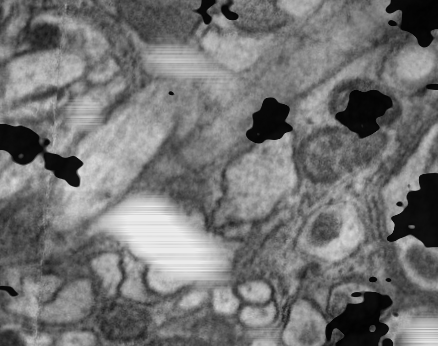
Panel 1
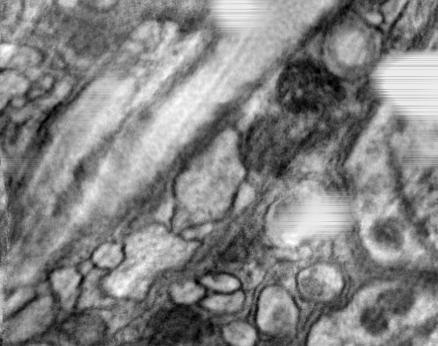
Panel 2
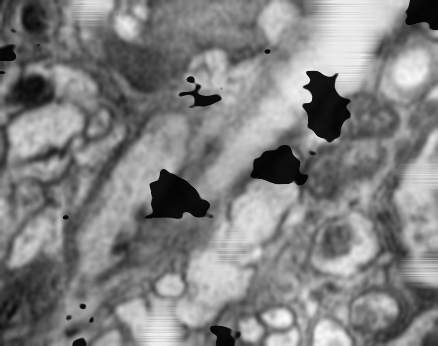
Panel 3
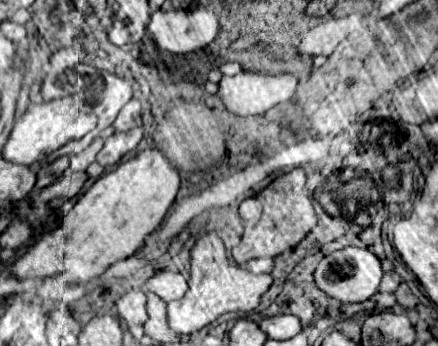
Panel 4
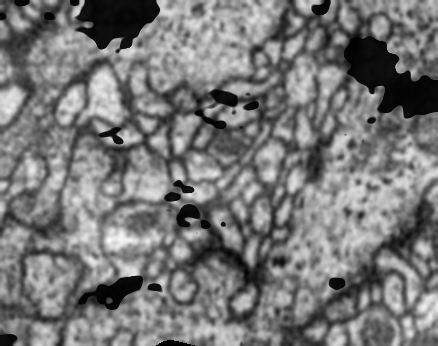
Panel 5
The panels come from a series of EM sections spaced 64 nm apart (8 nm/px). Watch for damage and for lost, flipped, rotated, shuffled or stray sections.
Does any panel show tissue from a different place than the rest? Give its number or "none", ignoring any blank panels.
5

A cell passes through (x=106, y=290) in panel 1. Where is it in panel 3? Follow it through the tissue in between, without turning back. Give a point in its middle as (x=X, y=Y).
(x=133, y=313)

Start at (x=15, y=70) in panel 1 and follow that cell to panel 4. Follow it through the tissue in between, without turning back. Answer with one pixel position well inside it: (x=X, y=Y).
(x=42, y=131)

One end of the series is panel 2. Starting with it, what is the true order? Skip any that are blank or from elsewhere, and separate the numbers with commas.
2, 3, 1, 4

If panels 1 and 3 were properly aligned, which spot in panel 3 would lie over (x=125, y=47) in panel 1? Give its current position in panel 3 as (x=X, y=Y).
(x=118, y=98)

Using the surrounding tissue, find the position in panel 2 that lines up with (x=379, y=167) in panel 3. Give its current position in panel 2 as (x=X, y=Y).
(x=331, y=139)

